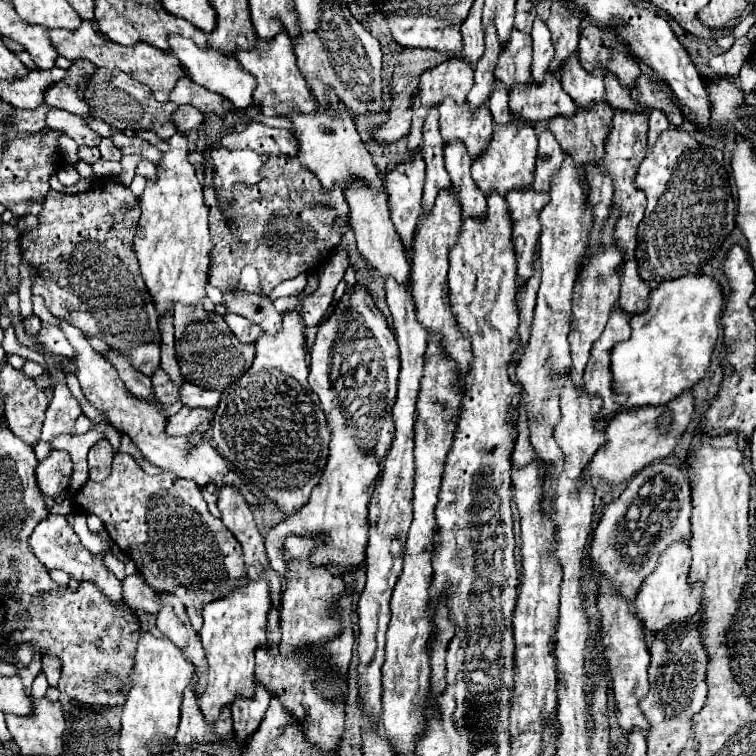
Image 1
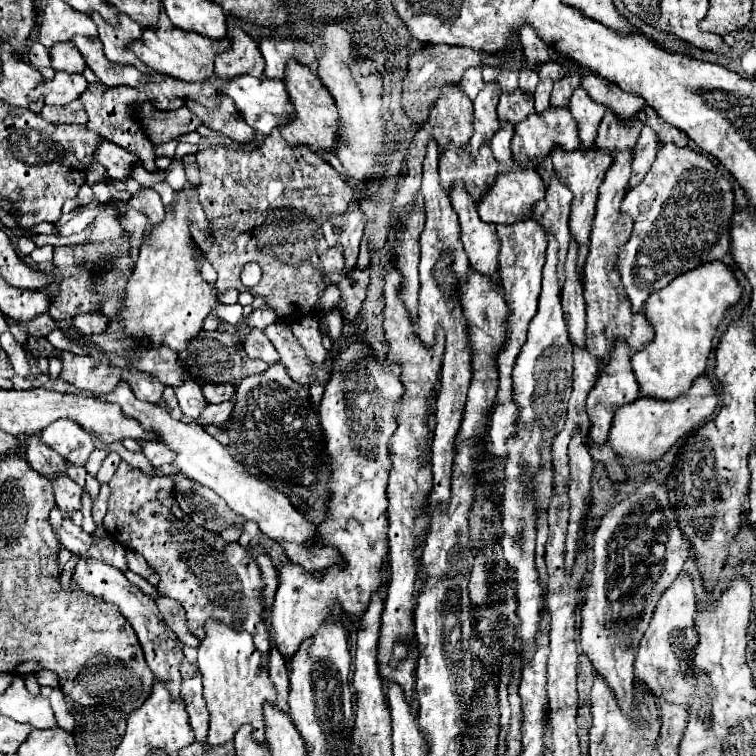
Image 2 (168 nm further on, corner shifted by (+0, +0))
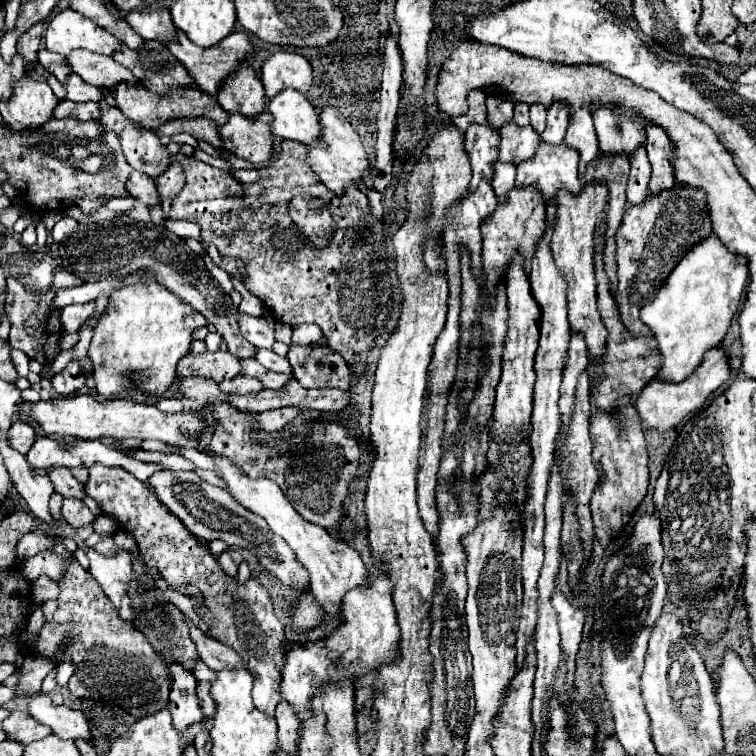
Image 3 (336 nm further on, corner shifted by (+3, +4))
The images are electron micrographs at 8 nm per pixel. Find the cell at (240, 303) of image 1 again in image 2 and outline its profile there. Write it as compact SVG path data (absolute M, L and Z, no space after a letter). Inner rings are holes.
M273 323L265 329L265 335L275 345L281 363L287 367L287 373L289 377L293 377L293 381L301 381L301 385L313 385L313 383L325 385L325 381L329 381L329 355L319 367L315 367L307 359L305 349L291 333L291 325Z

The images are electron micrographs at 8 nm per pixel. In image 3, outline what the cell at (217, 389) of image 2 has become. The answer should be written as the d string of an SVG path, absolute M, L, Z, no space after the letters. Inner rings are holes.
M238 375L234 379L226 379L222 383L218 383L220 391L222 393L228 393L228 395L246 395L246 393L256 393L262 389L262 383L254 381L252 377L244 377L244 375Z

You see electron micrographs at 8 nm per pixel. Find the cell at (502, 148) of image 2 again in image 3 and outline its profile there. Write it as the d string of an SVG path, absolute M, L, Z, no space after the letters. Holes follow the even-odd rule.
M500 159L494 161L494 179L492 179L492 185L494 185L494 191L498 193L498 199L504 201L506 199L506 193L514 187L514 177L516 177L516 165L514 163L502 163Z

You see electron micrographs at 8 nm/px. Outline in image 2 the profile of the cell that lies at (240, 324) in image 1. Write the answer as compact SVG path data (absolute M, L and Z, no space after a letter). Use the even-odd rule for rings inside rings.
M253 329L249 333L243 349L249 355L249 359L261 359L267 365L273 365L279 361L279 353L273 349L271 341L265 337L265 333L261 329Z

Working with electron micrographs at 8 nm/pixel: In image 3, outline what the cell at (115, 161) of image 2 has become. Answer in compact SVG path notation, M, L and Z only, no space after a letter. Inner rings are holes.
M130 173L128 181L126 181L126 191L132 197L138 197L140 201L144 201L148 207L154 207L158 203L158 195L156 195L156 185L154 179L148 177L146 173Z

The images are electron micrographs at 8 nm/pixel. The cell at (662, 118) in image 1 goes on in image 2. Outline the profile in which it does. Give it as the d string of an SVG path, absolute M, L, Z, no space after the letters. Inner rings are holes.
M643 127L643 129L641 129L641 135L639 135L639 139L637 139L637 145L635 145L635 155L633 155L633 165L631 165L631 181L629 181L629 187L639 185L639 183L643 181L645 173L649 171L649 167L651 167L653 161L655 161L657 149L659 149L659 143L657 143L657 137L655 137L653 129Z

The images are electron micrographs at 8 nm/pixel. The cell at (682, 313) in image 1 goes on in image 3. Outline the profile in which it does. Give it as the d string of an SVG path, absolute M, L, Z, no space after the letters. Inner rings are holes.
M716 235L710 241L702 241L698 249L692 249L690 257L670 273L654 301L640 309L640 319L658 339L658 351L664 361L656 375L660 381L684 381L702 363L704 353L720 345L740 307L746 283L746 259L730 255Z

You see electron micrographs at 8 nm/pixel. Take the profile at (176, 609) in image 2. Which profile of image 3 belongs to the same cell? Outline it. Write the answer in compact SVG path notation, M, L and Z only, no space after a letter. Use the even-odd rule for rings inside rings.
M182 615L182 623L188 627L190 639L192 639L194 645L196 645L196 651L198 651L200 659L202 659L210 669L218 671L218 669L224 669L226 665L244 667L242 659L238 657L236 651L232 651L232 649L226 647L226 645L218 645L218 641L206 637L206 635L188 619L188 615Z

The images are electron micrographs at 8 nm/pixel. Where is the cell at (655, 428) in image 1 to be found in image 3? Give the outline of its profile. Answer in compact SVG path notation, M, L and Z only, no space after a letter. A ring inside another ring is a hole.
M716 347L710 349L710 353L706 353L704 361L698 365L698 369L682 383L662 383L658 379L650 381L650 385L646 385L640 395L634 399L634 409L638 411L640 419L642 419L642 427L644 429L652 429L658 433L666 433L672 427L676 427L688 413L702 409L706 399L714 395L714 391L724 385L730 379L730 367L728 367L728 357Z

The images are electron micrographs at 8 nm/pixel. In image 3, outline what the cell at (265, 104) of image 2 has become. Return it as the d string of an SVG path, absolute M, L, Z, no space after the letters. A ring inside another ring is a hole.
M282 89L266 101L266 113L274 119L270 131L282 139L294 139L310 145L320 145L318 139L318 113L306 95L296 89Z

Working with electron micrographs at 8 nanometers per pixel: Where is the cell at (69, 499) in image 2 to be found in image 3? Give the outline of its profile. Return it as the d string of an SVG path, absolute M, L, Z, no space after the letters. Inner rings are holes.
M64 497L64 503L62 503L62 517L72 525L72 527L78 527L78 525L88 525L94 521L94 515L90 513L90 509L74 499L74 497Z

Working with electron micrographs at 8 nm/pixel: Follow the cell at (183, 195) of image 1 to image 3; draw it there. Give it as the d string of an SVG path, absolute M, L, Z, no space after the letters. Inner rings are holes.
M134 271L130 277L138 277L138 283L122 285L110 295L104 317L94 327L94 337L88 349L88 357L94 363L96 391L104 397L116 397L124 389L140 389L146 395L164 395L176 379L176 363L190 351L192 331L207 325L208 321L168 291L152 273ZM124 375L138 375L136 383L124 381Z

